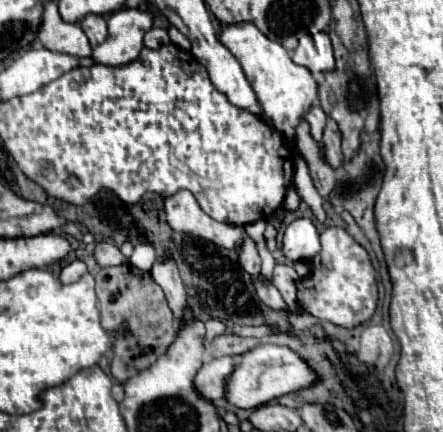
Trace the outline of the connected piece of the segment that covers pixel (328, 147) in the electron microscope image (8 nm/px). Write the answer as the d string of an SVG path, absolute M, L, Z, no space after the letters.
M328 117L328 121L326 121L322 143L324 143L324 159L328 161L328 165L330 165L330 167L338 169L338 167L342 165L340 131L338 131L338 125L336 125L336 121L334 121L332 117Z

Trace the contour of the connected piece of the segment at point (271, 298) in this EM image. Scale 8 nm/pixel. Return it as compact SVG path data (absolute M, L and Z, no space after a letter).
M262 273L256 275L256 277L252 277L252 285L254 285L254 289L256 289L256 295L258 295L268 307L272 307L272 309L286 309L286 303L284 303L284 299L282 299L280 291L278 291L278 289L272 285L272 281L266 279Z

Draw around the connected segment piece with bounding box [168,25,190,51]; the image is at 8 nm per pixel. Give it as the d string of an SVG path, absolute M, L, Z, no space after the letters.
M168 25L168 35L170 35L170 41L176 43L178 47L182 47L182 49L186 49L186 51L190 49L190 41L188 41L174 25Z

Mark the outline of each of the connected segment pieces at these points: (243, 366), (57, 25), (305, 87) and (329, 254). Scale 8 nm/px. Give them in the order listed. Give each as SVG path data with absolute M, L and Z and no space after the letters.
M258 345L242 353L242 361L236 363L236 369L226 379L226 399L230 405L240 407L240 409L256 409L268 403L270 399L308 387L314 381L316 381L316 373L288 347Z
M56 3L44 5L44 27L40 27L40 41L46 49L68 53L74 57L90 57L92 47L78 23L64 23Z
M248 21L224 25L220 31L220 43L238 59L246 79L252 83L256 91L264 115L284 137L292 139L292 131L296 123L302 119L304 111L308 111L308 107L316 101L318 85L312 73L306 67L296 65L290 59L290 53L280 43L270 41Z
M326 227L320 235L320 243L322 243L322 249L310 261L310 275L298 283L300 307L318 319L326 319L326 321L346 327L346 329L354 329L354 327L370 321L370 317L374 315L374 311L378 307L378 281L376 281L376 273L374 273L370 255L366 253L366 249L360 243L354 241L354 237L344 227Z

